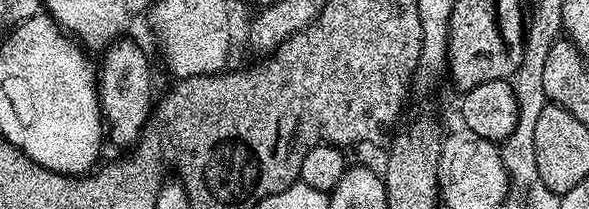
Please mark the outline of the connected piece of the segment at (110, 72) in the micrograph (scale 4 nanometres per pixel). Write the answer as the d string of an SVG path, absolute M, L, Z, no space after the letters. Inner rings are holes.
M124 36L119 40L112 41L103 51L102 66L98 72L98 91L100 93L100 107L105 121L106 134L109 141L112 140L118 146L131 147L143 133L149 123L154 96L152 100L152 72L150 62L145 52L130 37Z

